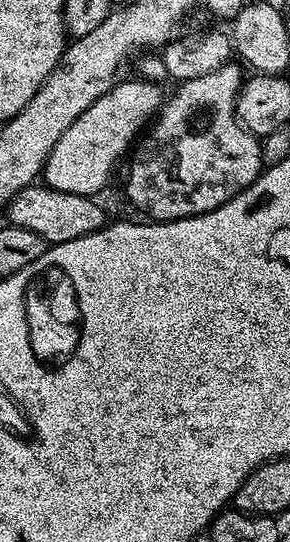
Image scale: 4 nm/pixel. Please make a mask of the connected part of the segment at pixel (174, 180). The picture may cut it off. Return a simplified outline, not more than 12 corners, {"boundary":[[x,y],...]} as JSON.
{"boundary":[[235,63],[180,81],[134,150],[128,195],[160,222],[249,188],[260,138]]}

